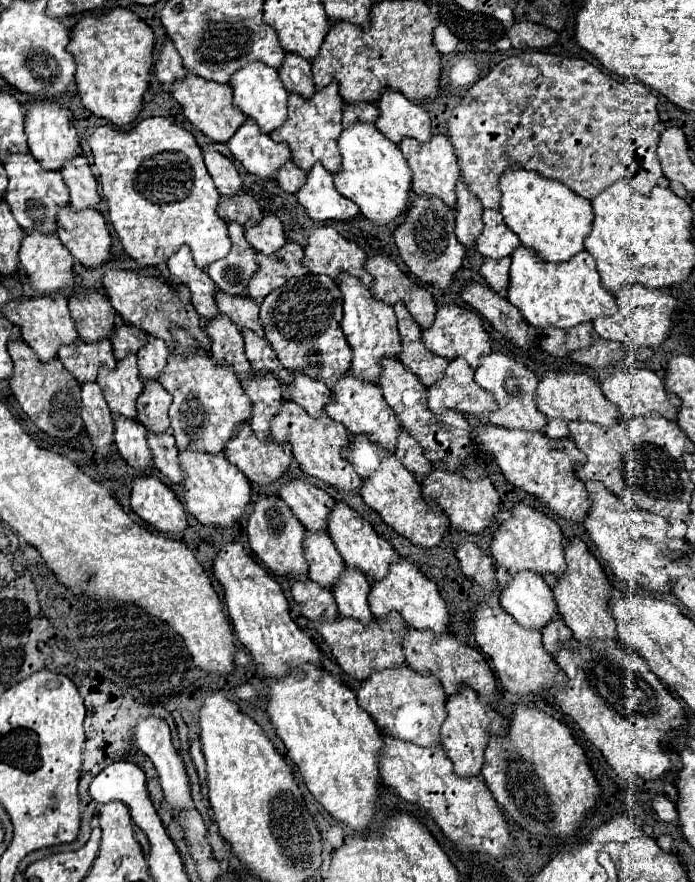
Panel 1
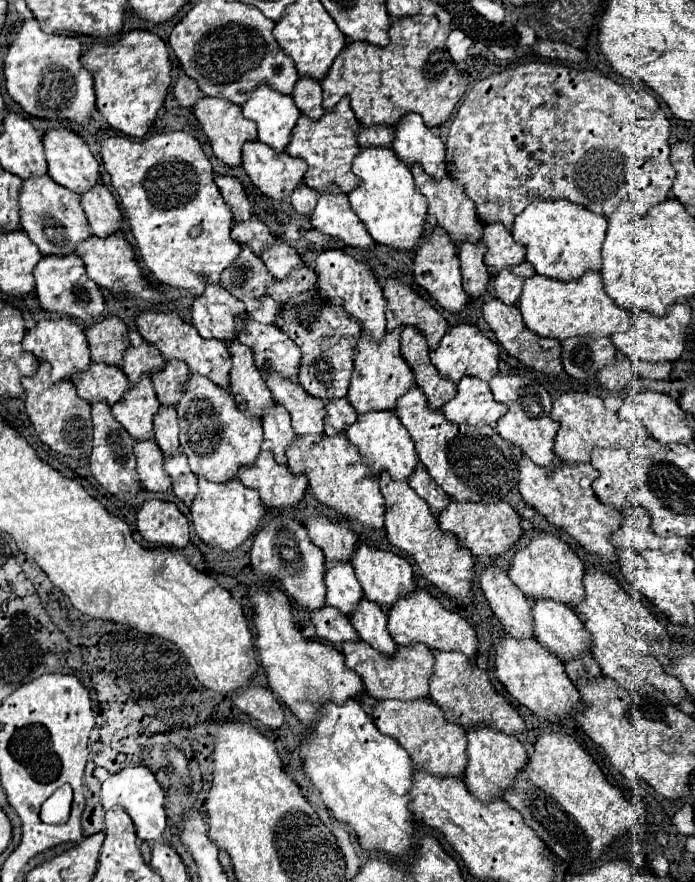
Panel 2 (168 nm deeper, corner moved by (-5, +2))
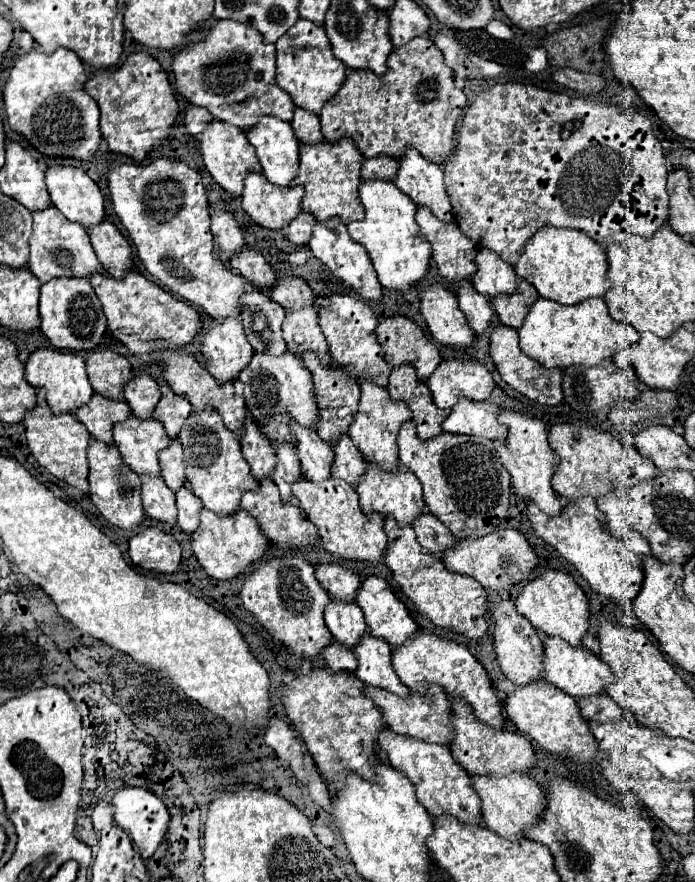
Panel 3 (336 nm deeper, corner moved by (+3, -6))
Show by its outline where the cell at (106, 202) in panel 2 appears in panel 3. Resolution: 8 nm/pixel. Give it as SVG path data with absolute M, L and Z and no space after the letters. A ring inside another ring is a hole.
M104 220L102 224L92 226L88 230L88 236L92 240L98 260L110 276L124 278L124 272L128 272L128 268L134 268L130 242L118 232L114 224Z

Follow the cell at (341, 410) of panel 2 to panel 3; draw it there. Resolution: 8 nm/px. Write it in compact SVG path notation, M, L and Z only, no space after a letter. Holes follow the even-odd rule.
M344 434L340 442L334 448L334 466L332 466L332 476L348 482L350 486L356 486L366 470L366 462L358 448L352 444L352 438Z

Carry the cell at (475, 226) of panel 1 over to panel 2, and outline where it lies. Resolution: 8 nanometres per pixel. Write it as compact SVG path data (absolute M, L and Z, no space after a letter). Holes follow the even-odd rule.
M482 240L460 242L458 256L462 264L462 284L470 296L480 296L482 292L486 292L490 276L484 264L484 254L486 254L486 244Z

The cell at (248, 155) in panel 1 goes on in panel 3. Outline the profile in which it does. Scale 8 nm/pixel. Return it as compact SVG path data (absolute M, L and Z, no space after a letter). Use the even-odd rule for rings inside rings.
M248 174L244 180L242 208L262 228L282 230L302 210L304 188L280 188L266 180L264 174Z

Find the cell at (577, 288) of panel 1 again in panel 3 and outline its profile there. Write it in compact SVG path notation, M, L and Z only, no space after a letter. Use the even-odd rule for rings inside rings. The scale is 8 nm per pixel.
M540 298L530 308L518 334L520 348L526 352L526 356L540 362L544 368L560 370L568 366L596 366L602 360L610 360L616 352L628 348L640 338L640 334L628 324L612 320L602 298L588 298L576 306L562 306L558 302Z

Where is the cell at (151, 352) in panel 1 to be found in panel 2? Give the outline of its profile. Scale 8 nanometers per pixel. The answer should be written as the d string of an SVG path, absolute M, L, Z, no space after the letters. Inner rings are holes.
M168 360L166 366L158 372L152 372L152 384L156 390L156 396L162 404L176 404L180 400L182 384L188 380L188 366L180 360Z

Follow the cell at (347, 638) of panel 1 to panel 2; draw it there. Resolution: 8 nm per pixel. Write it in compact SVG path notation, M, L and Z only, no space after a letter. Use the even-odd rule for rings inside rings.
M364 640L356 642L344 642L340 644L344 656L346 656L346 666L352 668L364 682L364 688L370 696L378 700L386 698L398 698L398 700L412 700L412 698L422 698L428 696L428 678L432 674L432 652L426 644L410 644L410 646L398 646L396 654L382 654L376 652L370 644Z

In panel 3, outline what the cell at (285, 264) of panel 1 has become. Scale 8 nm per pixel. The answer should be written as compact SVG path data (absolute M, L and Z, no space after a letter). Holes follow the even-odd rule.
M306 306L300 312L286 312L284 340L294 356L300 358L304 352L316 352L324 366L330 364L328 344L320 332L318 314L312 306Z

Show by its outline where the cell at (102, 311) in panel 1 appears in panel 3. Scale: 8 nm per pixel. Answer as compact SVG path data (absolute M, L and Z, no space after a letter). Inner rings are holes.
M110 348L86 352L86 372L96 394L110 400L124 400L124 384L132 380L130 362Z

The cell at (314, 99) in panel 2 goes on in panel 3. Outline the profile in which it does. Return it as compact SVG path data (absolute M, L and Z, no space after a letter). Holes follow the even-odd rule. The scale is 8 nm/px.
M296 108L292 128L294 128L294 134L296 134L300 144L320 144L320 142L324 142L324 136L320 132L320 120L318 120L316 114L312 114L308 110Z

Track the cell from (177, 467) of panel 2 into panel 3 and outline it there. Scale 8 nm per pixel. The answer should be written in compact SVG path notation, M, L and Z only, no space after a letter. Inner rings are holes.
M180 488L176 492L176 506L178 506L178 526L182 532L192 534L200 524L200 510L204 508L200 504L200 498L194 496L188 488Z

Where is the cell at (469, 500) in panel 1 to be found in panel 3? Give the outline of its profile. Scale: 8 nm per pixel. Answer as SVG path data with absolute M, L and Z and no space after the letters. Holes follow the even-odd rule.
M492 530L484 538L464 538L456 548L444 552L444 566L454 574L468 574L490 590L510 590L526 582L530 572L538 566L538 556L528 540L518 530Z

